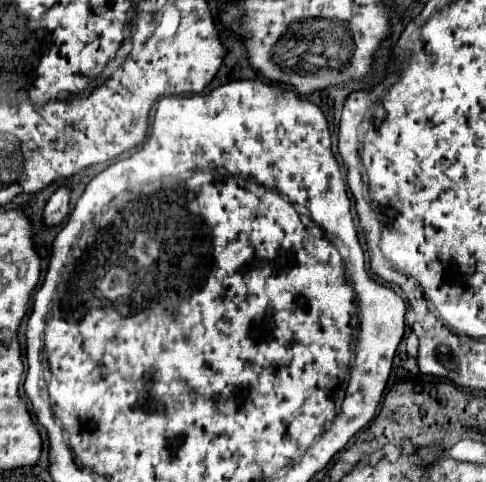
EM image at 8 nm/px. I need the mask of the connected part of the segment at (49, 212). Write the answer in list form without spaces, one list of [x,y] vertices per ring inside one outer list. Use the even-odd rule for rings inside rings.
[[[60,186],[52,198],[48,200],[46,208],[44,208],[44,224],[54,228],[58,226],[64,216],[68,214],[68,200],[70,200],[70,188],[68,186]]]

